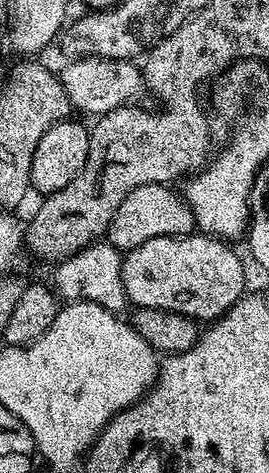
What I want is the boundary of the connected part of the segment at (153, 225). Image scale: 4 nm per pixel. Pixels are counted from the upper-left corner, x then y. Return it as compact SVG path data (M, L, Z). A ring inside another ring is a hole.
M141 184L141 188L133 188L133 192L121 200L117 212L113 212L105 238L120 252L126 252L145 244L145 240L173 238L190 234L195 229L191 205L178 189L167 184Z

